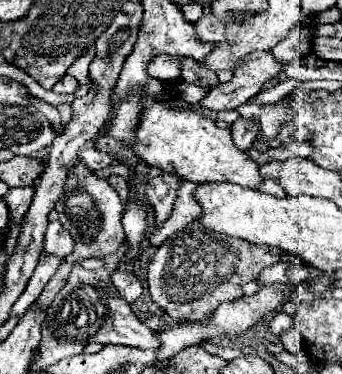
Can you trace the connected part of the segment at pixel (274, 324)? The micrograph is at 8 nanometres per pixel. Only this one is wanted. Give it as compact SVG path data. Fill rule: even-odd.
M278 313L278 315L274 315L274 319L270 321L270 327L268 327L268 331L274 335L274 337L282 337L282 333L286 333L286 331L290 331L294 327L294 319L288 315L288 313Z

